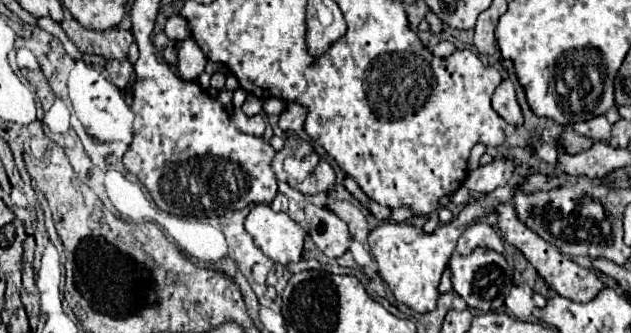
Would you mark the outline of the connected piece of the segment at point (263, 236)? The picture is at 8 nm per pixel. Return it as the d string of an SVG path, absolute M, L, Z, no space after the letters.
M263 203L253 205L245 229L251 233L257 247L275 263L289 265L301 259L305 231L287 213L277 213Z

